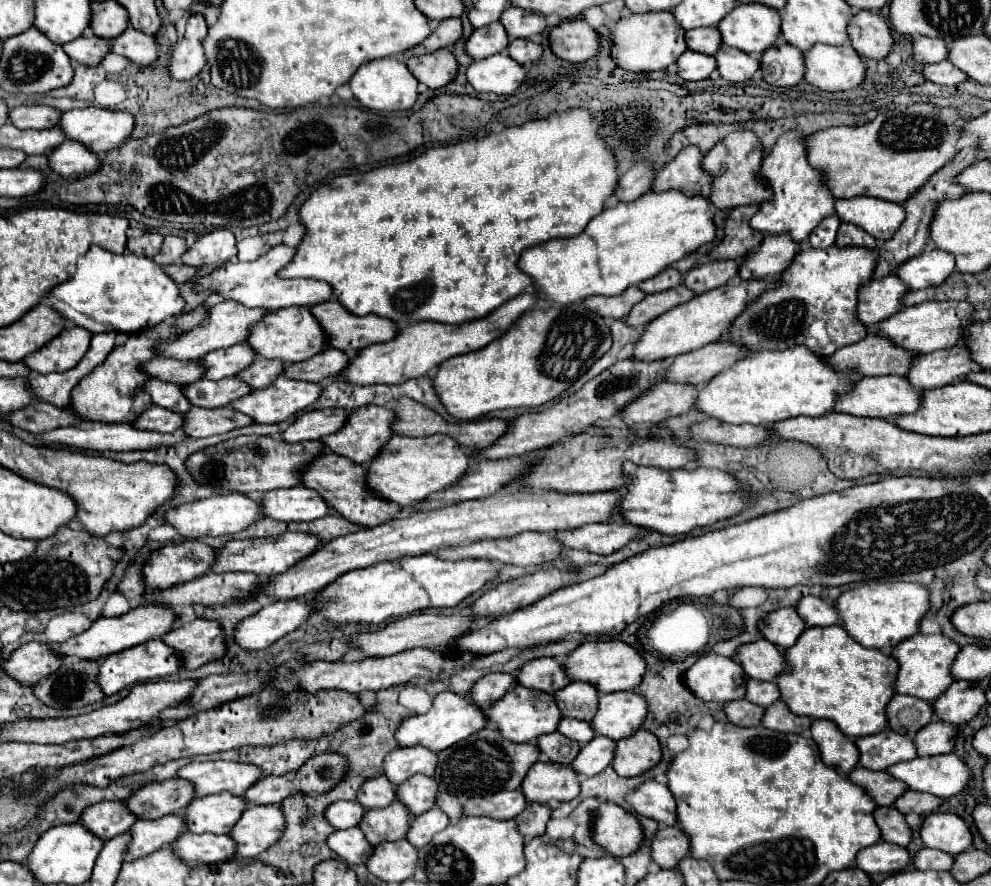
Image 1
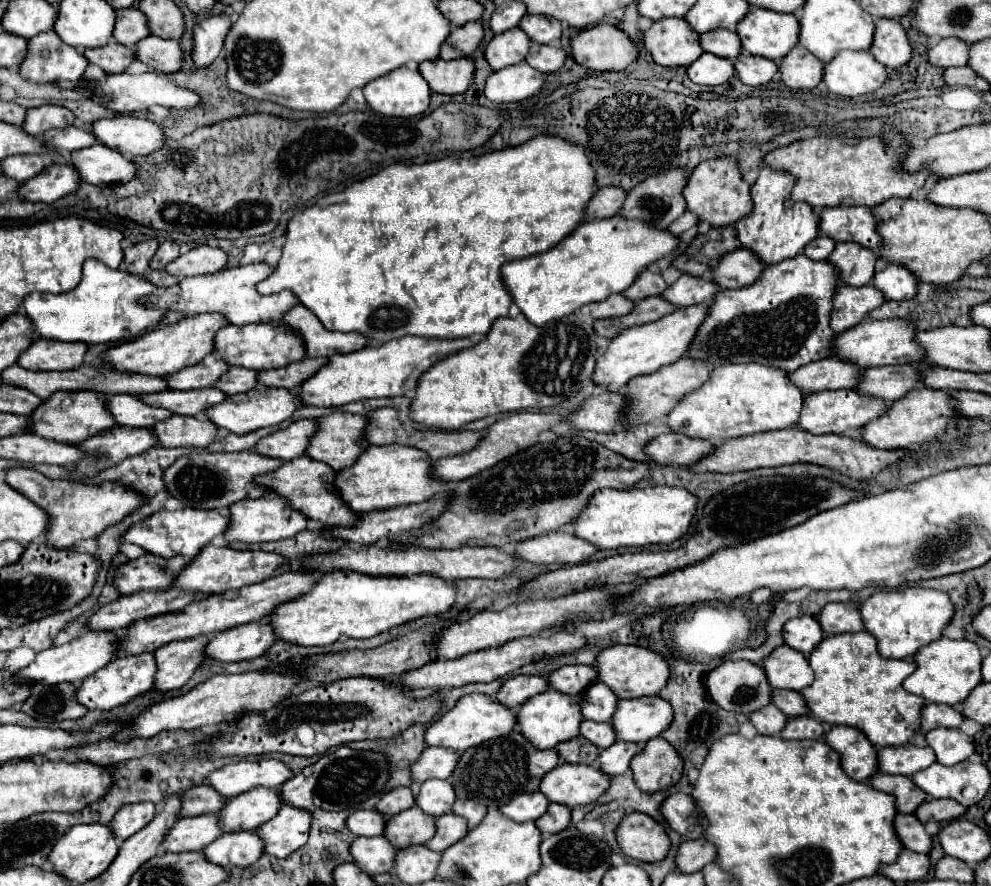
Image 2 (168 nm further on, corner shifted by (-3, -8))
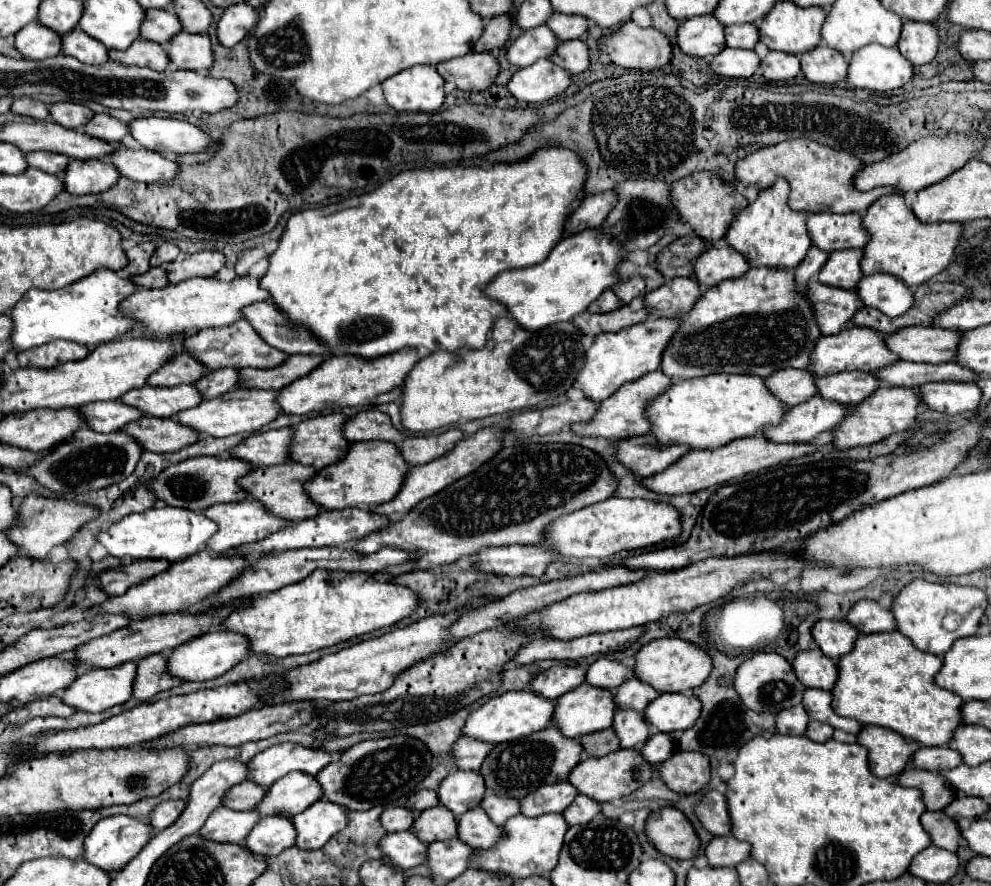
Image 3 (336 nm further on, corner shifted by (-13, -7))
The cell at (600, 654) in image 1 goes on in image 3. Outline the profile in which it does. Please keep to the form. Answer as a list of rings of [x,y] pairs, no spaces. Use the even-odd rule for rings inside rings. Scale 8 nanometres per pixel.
[[[662,638],[652,640],[650,644],[640,648],[640,652],[636,654],[634,672],[640,680],[648,682],[660,692],[690,692],[696,686],[702,686],[702,682],[706,682],[712,668],[714,664],[710,654],[702,650],[698,644],[680,638]]]

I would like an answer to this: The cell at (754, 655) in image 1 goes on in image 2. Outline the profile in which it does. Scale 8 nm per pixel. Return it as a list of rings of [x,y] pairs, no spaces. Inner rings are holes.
[[[782,645],[774,649],[764,661],[762,669],[768,677],[768,683],[774,689],[792,689],[800,691],[814,681],[814,673],[808,667],[808,661],[802,653]]]

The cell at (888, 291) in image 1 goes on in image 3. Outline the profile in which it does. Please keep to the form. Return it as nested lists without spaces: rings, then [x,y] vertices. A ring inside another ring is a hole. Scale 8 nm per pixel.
[[[810,280],[802,294],[810,306],[814,306],[814,318],[818,318],[824,336],[838,334],[850,322],[854,312],[862,308],[856,292],[824,286],[816,280]]]

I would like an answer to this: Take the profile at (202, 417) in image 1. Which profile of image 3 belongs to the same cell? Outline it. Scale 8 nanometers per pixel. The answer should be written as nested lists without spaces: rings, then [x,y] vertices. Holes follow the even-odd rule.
[[[142,416],[138,422],[122,428],[122,432],[130,434],[130,438],[150,452],[176,452],[196,442],[196,432],[178,424],[174,418]]]

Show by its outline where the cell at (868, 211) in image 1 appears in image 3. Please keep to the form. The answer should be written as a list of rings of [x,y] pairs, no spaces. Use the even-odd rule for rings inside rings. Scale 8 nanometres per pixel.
[[[858,212],[808,214],[806,228],[810,234],[812,246],[816,246],[828,254],[834,250],[864,248],[868,242],[868,232],[864,230],[862,216]]]

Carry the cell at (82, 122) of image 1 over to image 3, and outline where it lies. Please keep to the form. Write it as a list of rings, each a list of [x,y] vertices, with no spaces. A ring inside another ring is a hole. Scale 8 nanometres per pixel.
[[[136,118],[128,126],[142,146],[160,154],[196,154],[216,144],[208,132],[178,118]]]

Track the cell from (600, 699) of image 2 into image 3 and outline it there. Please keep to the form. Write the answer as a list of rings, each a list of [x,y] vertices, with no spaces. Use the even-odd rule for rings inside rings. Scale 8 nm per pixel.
[[[638,678],[626,680],[616,690],[616,702],[618,702],[618,708],[622,708],[622,710],[632,708],[632,710],[642,712],[658,696],[660,696],[660,692],[652,690],[652,686],[646,686],[646,682],[642,682]]]

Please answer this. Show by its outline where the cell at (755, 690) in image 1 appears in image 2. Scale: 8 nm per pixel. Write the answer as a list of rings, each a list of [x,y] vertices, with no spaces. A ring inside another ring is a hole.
[[[772,689],[772,703],[774,703],[780,711],[784,711],[786,717],[796,717],[796,715],[808,713],[802,695],[796,693],[796,691],[788,691],[788,689]]]

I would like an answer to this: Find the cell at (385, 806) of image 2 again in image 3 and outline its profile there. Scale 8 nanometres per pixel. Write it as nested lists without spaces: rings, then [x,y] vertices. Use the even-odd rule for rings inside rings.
[[[420,790],[416,792],[414,796],[410,796],[406,808],[410,810],[416,810],[416,812],[422,812],[426,808],[432,808],[432,806],[438,806],[438,794],[434,790]]]

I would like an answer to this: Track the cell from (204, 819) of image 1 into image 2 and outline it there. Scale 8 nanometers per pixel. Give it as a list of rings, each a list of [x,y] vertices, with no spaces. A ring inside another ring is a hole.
[[[252,789],[228,799],[218,813],[222,833],[250,831],[272,819],[282,805],[278,791],[274,789]]]

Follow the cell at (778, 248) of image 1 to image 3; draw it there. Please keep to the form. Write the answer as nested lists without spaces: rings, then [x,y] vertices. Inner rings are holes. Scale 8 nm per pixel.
[[[710,246],[706,252],[702,252],[694,262],[692,278],[702,286],[710,288],[726,278],[736,278],[748,272],[748,262],[742,258],[742,254],[736,254],[736,250],[724,246],[714,248]]]

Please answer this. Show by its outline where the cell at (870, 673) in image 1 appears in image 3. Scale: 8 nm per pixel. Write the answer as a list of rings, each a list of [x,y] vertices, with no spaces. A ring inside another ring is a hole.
[[[898,630],[882,632],[882,634],[862,634],[856,640],[854,650],[838,660],[840,674],[838,674],[838,682],[832,690],[832,694],[834,694],[832,708],[838,716],[854,718],[862,724],[890,728],[890,730],[902,734],[904,738],[912,738],[912,740],[920,742],[922,746],[944,746],[950,742],[954,730],[962,724],[960,708],[962,708],[964,700],[958,694],[944,690],[934,682],[934,676],[938,674],[940,668],[942,668],[940,656],[918,650]]]

